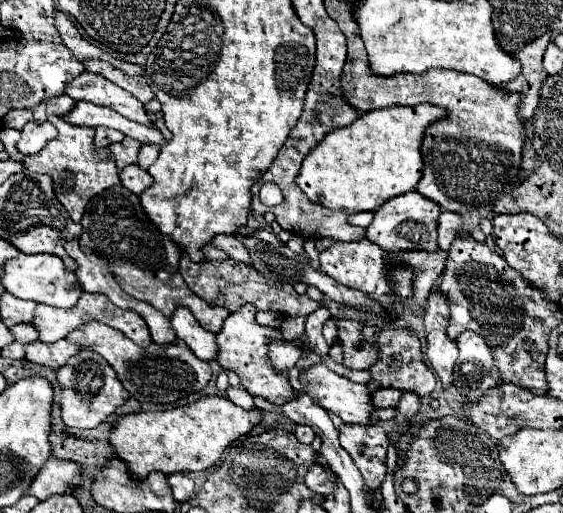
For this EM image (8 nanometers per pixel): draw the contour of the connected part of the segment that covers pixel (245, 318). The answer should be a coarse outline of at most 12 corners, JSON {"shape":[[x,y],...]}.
{"shape":[[253,304],[229,314],[217,362],[239,374],[251,396],[285,404],[295,396],[267,364],[269,338]]}

